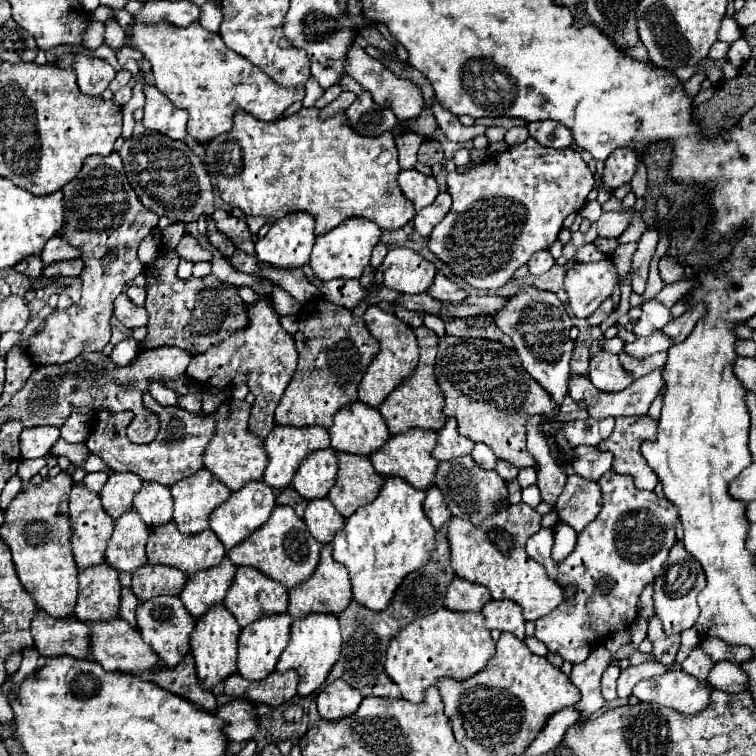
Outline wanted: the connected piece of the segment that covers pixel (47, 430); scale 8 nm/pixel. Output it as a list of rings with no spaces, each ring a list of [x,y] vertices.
[[[36,426],[30,430],[22,430],[20,434],[20,450],[22,458],[42,458],[48,456],[52,446],[60,440],[60,430],[52,426]]]

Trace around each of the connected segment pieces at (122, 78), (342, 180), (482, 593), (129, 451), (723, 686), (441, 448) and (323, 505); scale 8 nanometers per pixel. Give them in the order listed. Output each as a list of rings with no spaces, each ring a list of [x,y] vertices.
[[[118,70],[118,74],[116,74],[116,76],[114,76],[114,80],[110,82],[110,90],[112,90],[112,92],[116,92],[118,88],[126,86],[130,80],[132,80],[132,72],[128,72],[128,70]]]
[[[302,108],[300,112],[274,122],[258,122],[254,116],[238,112],[234,116],[232,132],[222,134],[222,138],[214,138],[214,142],[208,142],[204,150],[206,168],[218,180],[220,198],[230,206],[240,208],[246,216],[278,220],[292,212],[308,212],[316,218],[316,236],[322,236],[334,230],[346,218],[354,216],[368,218],[382,230],[398,230],[416,214],[412,202],[400,194],[396,182],[400,166],[394,136],[390,132],[378,138],[354,134],[354,130],[350,130],[346,124],[344,112],[336,114],[334,118],[320,120],[318,108]]]
[[[454,578],[446,592],[446,608],[452,612],[480,612],[490,600],[490,592],[484,586],[462,578]]]
[[[146,394],[144,406],[160,420],[160,430],[150,444],[134,444],[128,440],[126,426],[132,422],[134,414],[106,414],[106,410],[102,410],[102,414],[96,414],[94,430],[86,440],[90,452],[100,456],[116,472],[136,472],[144,482],[158,482],[164,486],[174,486],[204,468],[202,456],[216,434],[216,418],[212,414],[208,418],[190,414],[178,406],[162,406],[150,394]]]
[[[718,662],[714,664],[708,684],[716,690],[728,692],[728,694],[738,694],[748,688],[748,674],[742,670],[740,664],[730,664],[730,662]]]
[[[448,418],[442,432],[438,432],[438,444],[432,452],[436,460],[452,460],[460,456],[468,456],[474,450],[474,442],[458,434],[458,424],[454,418]]]
[[[326,498],[308,502],[304,522],[310,534],[322,544],[330,544],[334,536],[344,528],[344,516]]]

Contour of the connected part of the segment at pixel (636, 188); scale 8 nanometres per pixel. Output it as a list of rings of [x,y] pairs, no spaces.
[[[638,162],[638,170],[636,170],[630,186],[638,198],[638,204],[640,204],[640,200],[644,198],[644,192],[646,192],[646,166],[644,166],[644,162]]]

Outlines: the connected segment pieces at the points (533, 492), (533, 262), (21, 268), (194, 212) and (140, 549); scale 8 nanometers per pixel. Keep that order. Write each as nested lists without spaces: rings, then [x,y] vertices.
[[[528,486],[522,490],[522,502],[526,502],[530,508],[536,508],[540,504],[540,490],[538,486]]]
[[[540,250],[540,252],[536,252],[532,258],[530,258],[530,262],[528,262],[528,270],[530,270],[530,274],[544,274],[546,270],[550,270],[554,266],[554,258],[552,258],[552,254],[548,252],[548,250]]]
[[[28,258],[28,262],[20,262],[18,266],[14,266],[16,272],[28,276],[30,280],[40,278],[42,276],[42,268],[44,268],[44,264],[42,264],[40,258]]]
[[[148,132],[140,138],[128,138],[120,148],[120,158],[124,162],[126,176],[140,198],[140,202],[156,212],[166,216],[172,222],[196,222],[202,216],[210,218],[214,214],[214,194],[206,168],[200,158],[184,144],[162,134]]]
[[[128,510],[114,524],[114,534],[106,550],[106,562],[114,570],[128,572],[128,574],[146,566],[148,534],[150,528],[142,522],[142,518],[134,510]]]

